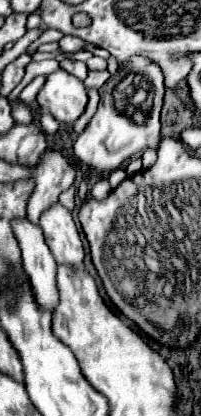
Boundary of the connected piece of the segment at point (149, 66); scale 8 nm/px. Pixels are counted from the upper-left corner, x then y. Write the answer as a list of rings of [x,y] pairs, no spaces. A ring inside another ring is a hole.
[[[135,58],[127,60],[127,64],[121,64],[117,74],[103,84],[103,90],[99,90],[101,102],[97,112],[73,144],[75,158],[95,172],[111,172],[135,152],[157,148],[161,142],[159,112],[163,94],[163,74],[159,72],[157,64],[147,58]]]

